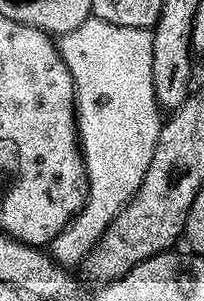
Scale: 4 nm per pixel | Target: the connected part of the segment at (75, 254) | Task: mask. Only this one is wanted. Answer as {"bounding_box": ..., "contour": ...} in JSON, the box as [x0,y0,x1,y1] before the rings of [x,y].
{"bounding_box":[50,17,162,268],"contour":[[[93,17],[76,29],[76,58],[84,62],[84,82],[76,87],[78,101],[78,137],[82,145],[84,160],[88,164],[88,203],[83,212],[67,226],[50,244],[50,253],[57,262],[72,268],[75,262],[83,263],[86,255],[103,237],[104,231],[124,209],[126,200],[140,191],[152,157],[160,139],[162,107],[156,96],[154,78],[154,40],[151,29],[130,28],[110,24],[106,20]]]}

